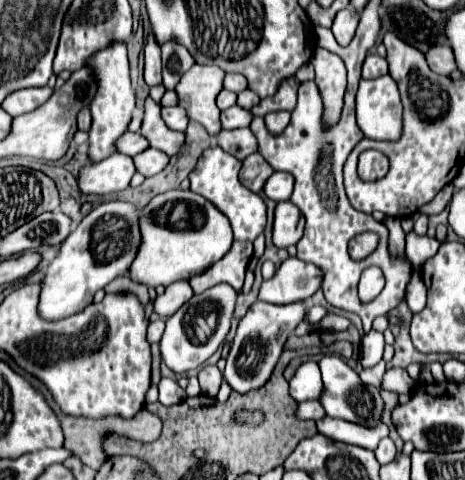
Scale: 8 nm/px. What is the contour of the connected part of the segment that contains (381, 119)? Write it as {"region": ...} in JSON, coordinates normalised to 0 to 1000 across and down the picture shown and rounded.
{"region":[[[830,154],[804,167],[774,167],[774,183],[766,196],[766,254],[783,283],[800,292],[852,292],[860,283],[860,196],[852,171]]]}

